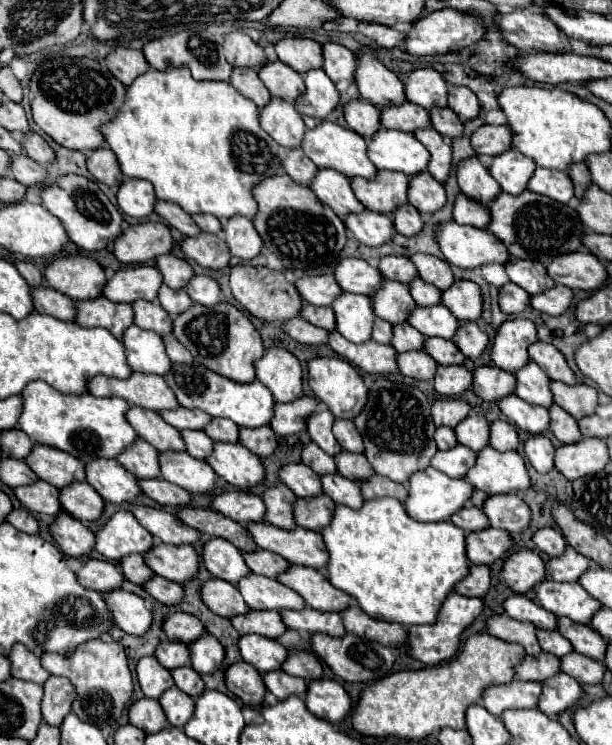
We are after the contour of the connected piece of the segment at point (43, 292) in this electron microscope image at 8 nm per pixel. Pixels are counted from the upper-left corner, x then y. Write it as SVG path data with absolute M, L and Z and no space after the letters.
M39 286L39 288L31 288L31 294L33 294L33 308L37 312L55 316L55 318L65 320L65 322L75 320L73 300L65 298L61 292L57 292L49 286Z

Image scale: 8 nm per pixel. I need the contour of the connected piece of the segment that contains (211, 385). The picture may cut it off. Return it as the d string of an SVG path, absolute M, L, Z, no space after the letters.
M193 362L193 366L177 366L171 364L171 370L167 376L163 376L167 386L173 390L179 406L183 408L199 408L211 416L219 416L219 418L229 418L233 420L239 428L259 428L269 424L269 420L273 418L273 396L269 394L269 390L265 386L261 386L261 382L253 380L247 384L241 382L233 382L225 376L217 376L213 370L199 366Z

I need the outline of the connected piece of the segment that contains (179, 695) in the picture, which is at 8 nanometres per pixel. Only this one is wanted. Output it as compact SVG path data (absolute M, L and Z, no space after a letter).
M175 686L169 688L169 690L165 690L165 692L161 694L159 704L163 706L169 724L173 724L173 726L177 726L177 728L183 728L183 726L185 726L185 722L191 718L193 708L195 708L193 698L191 698L191 696L185 696L185 694L183 694L179 688L175 688Z

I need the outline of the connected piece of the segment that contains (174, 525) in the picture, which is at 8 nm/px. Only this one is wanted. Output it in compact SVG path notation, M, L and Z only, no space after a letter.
M131 504L129 512L157 540L163 540L167 544L201 542L201 534L195 528L189 528L187 524L183 524L171 512L165 512L165 510L159 510L159 508L151 508L151 506L137 506L137 504Z

